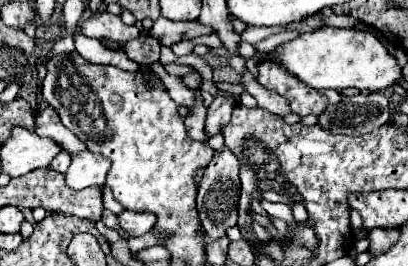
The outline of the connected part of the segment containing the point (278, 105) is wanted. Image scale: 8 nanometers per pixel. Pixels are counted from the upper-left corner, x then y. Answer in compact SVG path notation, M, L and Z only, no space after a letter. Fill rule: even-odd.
M246 72L246 74L242 76L242 82L246 84L248 92L258 100L258 106L260 106L260 108L264 108L264 110L268 110L268 112L272 112L272 114L278 114L278 116L290 114L290 104L288 104L288 100L286 100L284 96L280 96L280 94L276 94L276 92L272 92L272 90L266 90L264 86L260 86L250 72Z

